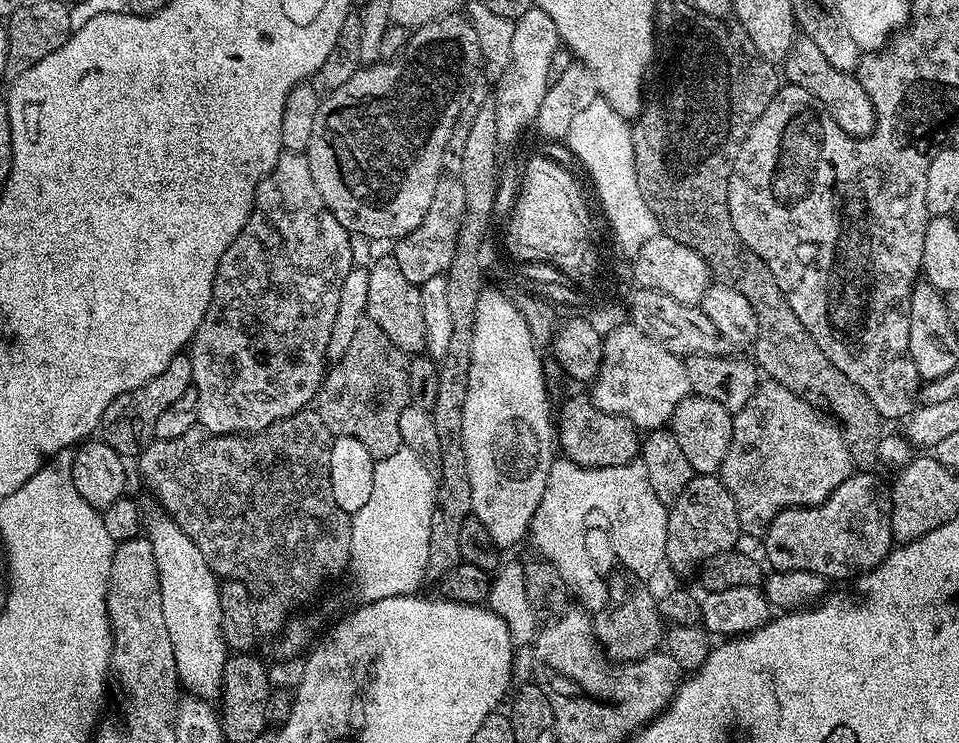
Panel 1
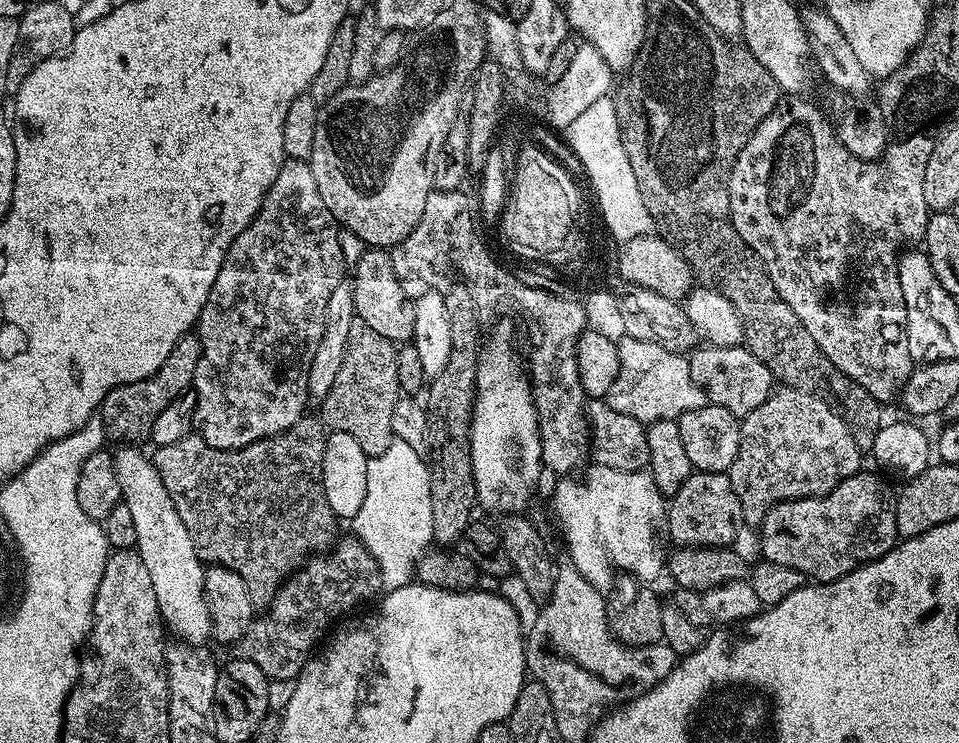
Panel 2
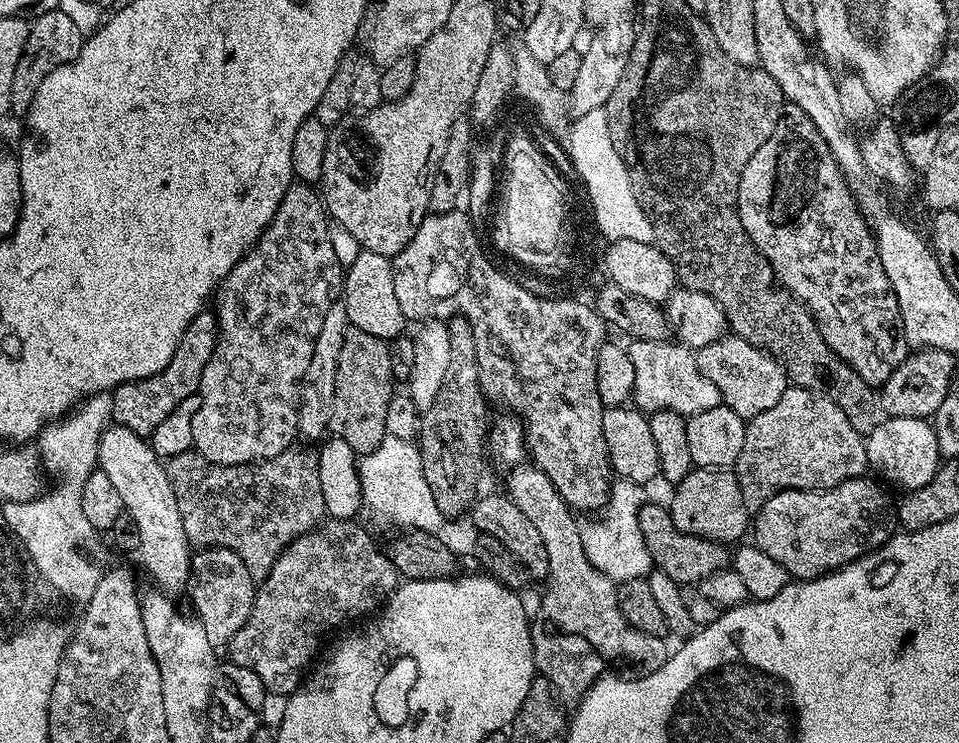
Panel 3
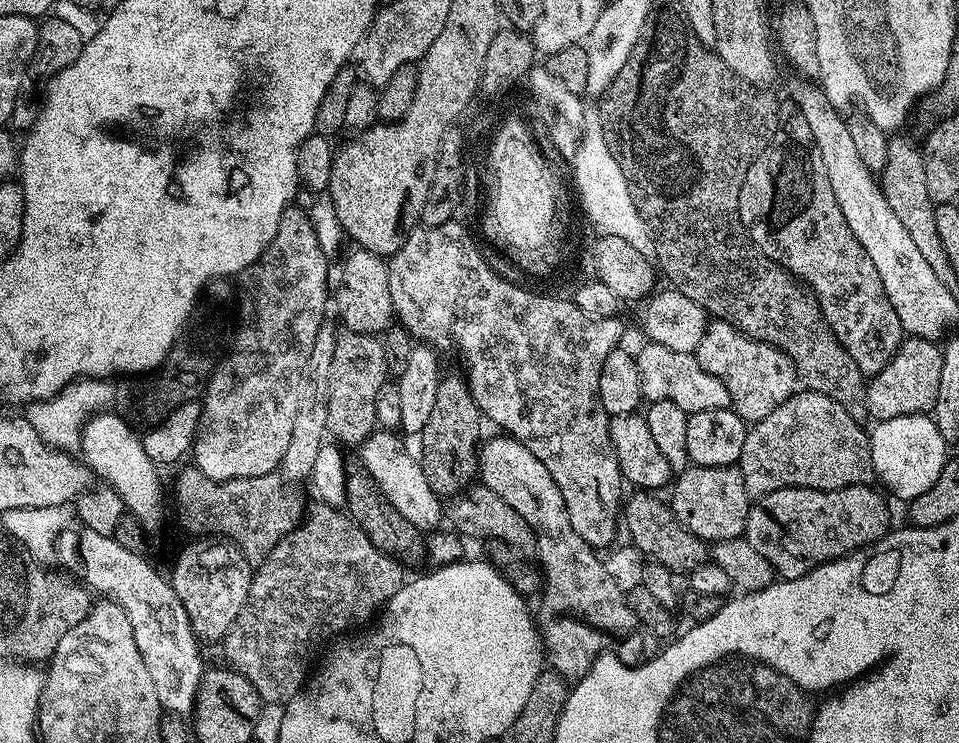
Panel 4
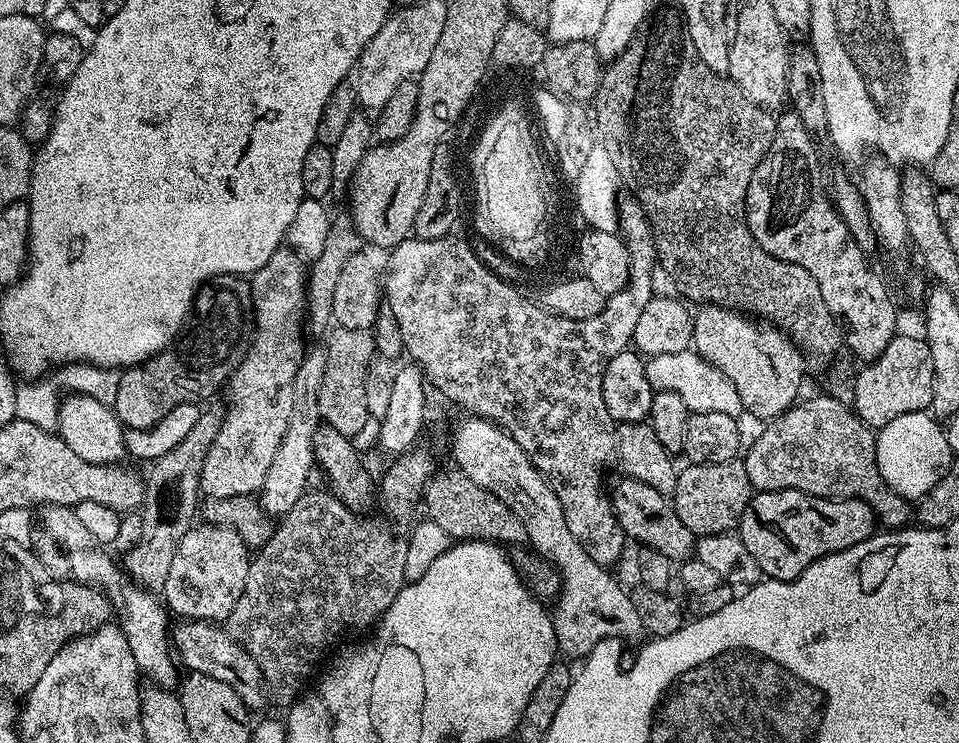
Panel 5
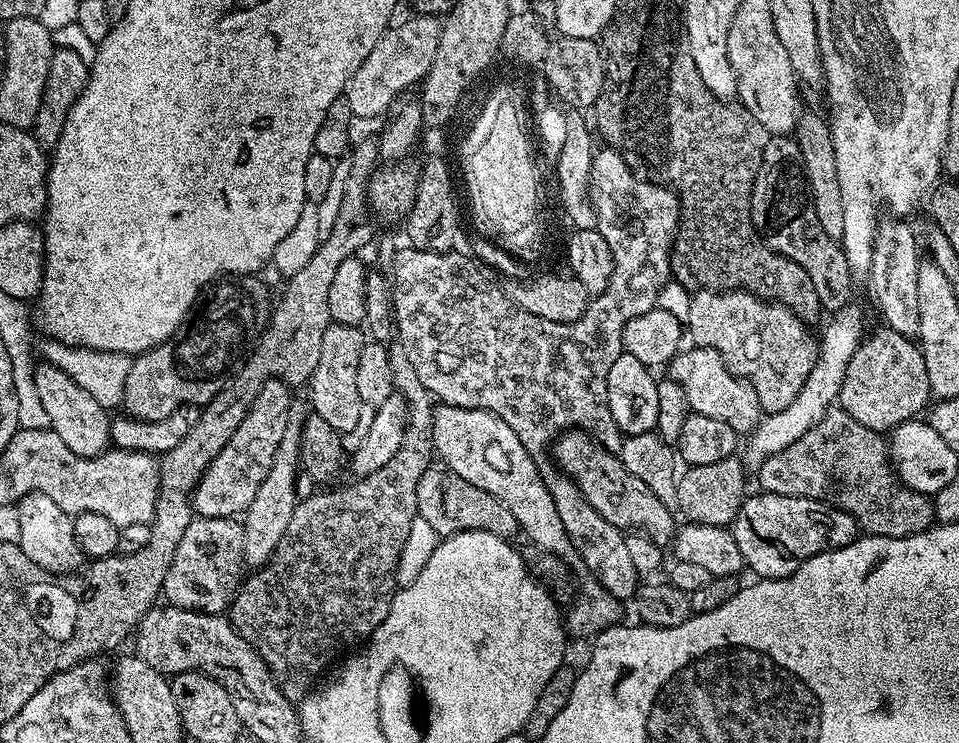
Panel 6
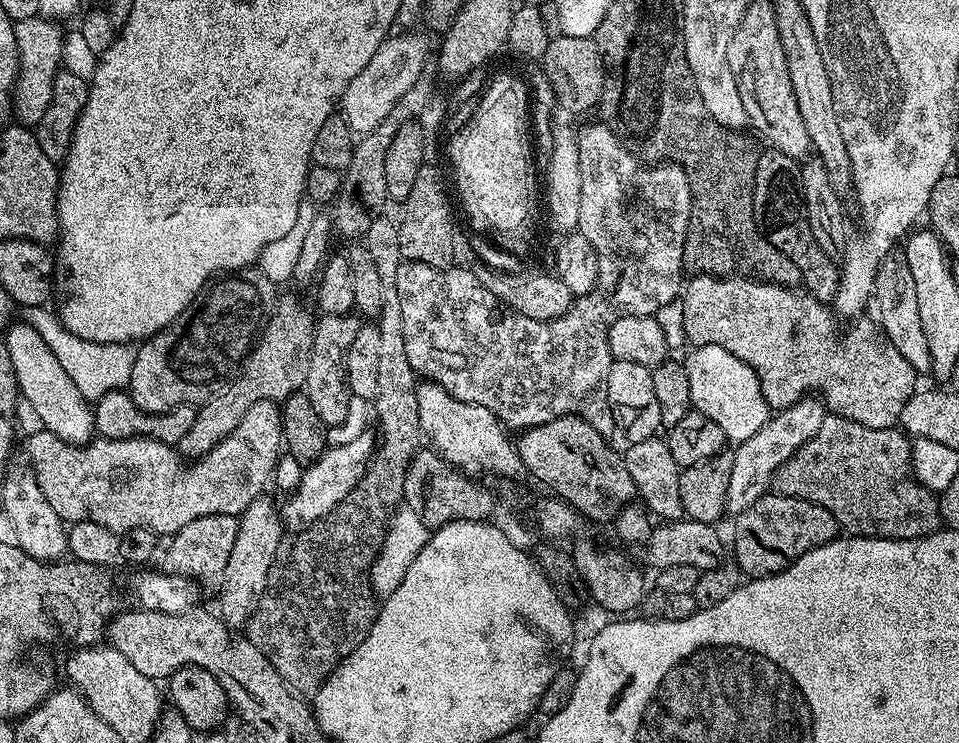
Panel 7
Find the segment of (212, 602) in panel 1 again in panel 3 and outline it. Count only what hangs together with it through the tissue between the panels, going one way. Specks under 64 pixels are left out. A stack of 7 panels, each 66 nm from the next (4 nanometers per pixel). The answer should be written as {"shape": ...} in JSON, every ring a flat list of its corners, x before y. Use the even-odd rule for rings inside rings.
{"shape":[[119,426,104,429,98,446,99,471,110,478,122,497,127,516,138,525,140,551,138,559,152,575,157,589,177,594,189,587,192,574,193,549,182,526,182,514,178,514,178,498,174,498,174,486,170,486,167,467,161,457,154,454,151,443,145,437]]}

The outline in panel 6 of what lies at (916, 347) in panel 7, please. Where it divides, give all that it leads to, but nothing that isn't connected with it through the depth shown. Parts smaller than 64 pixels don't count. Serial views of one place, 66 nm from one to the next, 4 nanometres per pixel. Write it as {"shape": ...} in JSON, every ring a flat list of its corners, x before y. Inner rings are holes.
{"shape":[[884,219,877,225,871,254,871,270,868,282,884,318,883,323,896,333,906,337,920,329,918,322,918,270,922,258,918,256,918,244,913,230,904,220]]}

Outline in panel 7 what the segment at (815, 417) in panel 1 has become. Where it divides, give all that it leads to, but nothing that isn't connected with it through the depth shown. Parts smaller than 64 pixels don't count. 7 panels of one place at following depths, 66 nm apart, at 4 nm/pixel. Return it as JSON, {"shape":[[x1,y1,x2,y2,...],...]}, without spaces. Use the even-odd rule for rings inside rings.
{"shape":[[825,415,818,434,774,473,770,488,777,496,793,496,830,510,850,536,922,540,942,528,937,493,916,481,909,437,896,426,871,428,845,416]]}

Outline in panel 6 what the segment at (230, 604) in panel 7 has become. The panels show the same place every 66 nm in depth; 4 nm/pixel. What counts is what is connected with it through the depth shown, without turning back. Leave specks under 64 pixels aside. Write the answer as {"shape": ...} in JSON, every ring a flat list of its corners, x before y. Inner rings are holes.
{"shape":[[300,402,293,403,288,412,286,430,282,434,282,442,278,442,278,450,274,454,274,462,262,482,258,486,258,494,254,494,254,502,250,502,247,512,243,513,242,523,244,536,242,537,242,550,244,551,244,564,249,569,261,568,272,556,278,542,286,534,290,526,290,518,294,514,298,499,296,496,296,477,300,463,300,435,306,408]]}

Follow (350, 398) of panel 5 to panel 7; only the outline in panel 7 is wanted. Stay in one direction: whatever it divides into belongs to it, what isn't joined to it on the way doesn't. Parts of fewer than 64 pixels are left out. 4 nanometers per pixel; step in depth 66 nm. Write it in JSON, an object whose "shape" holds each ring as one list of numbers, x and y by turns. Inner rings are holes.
{"shape":[[321,315,316,320,316,329,312,335,312,349,310,350,310,374,306,374,303,393,310,398,310,406,314,406,314,414,322,418,326,426,340,424,348,413,350,393,348,382,344,375,344,360,348,356,350,346,362,326,359,315,346,316]]}

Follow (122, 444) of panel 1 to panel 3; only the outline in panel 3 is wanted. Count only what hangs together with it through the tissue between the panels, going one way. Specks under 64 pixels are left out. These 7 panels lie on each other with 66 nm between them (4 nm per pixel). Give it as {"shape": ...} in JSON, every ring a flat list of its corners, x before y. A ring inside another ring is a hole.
{"shape":[[190,327,182,334,178,346,174,350,174,358,158,374,154,374,145,380,135,380,120,384,112,392,112,401,114,410,112,411,112,420,119,427,126,430,134,430,134,434,148,438,151,437,154,430,186,398,197,395,202,382,202,372,206,370,206,362,216,349,215,335,206,335,204,331,198,331,197,327]]}

